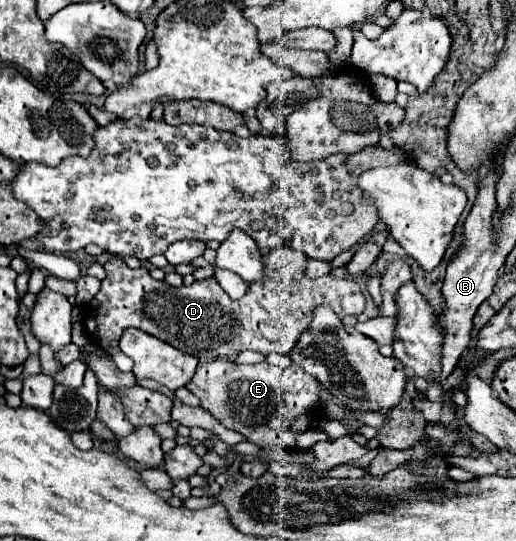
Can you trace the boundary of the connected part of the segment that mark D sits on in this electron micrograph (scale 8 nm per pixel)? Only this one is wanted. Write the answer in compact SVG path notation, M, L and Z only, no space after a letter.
M289 247L287 249L271 249L269 255L263 255L263 279L255 281L249 287L249 291L241 299L235 301L221 289L221 285L217 283L215 277L195 281L193 285L171 287L165 281L153 279L149 275L147 267L129 269L121 259L113 257L105 263L107 279L103 281L101 291L93 297L93 301L89 301L83 323L85 323L85 329L89 331L89 335L99 339L101 347L107 351L107 357L111 357L109 355L109 341L119 339L127 327L137 327L149 335L155 335L161 341L177 347L179 351L189 353L189 355L203 359L203 361L211 361L211 359L217 359L221 355L227 359L233 359L235 355L239 355L245 349L253 349L253 351L259 351L263 355L289 353L293 349L293 345L297 343L299 335L309 327L313 307L327 305L341 319L345 315L361 315L365 309L365 295L361 293L361 287L357 285L357 281L333 277L333 275L325 275L321 279L311 281L305 277L305 271L303 271L305 263L307 263L307 255L301 251L293 251Z

